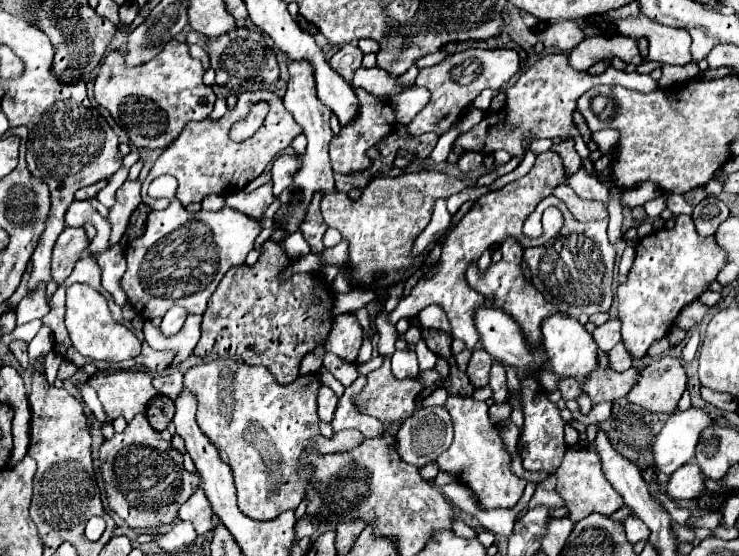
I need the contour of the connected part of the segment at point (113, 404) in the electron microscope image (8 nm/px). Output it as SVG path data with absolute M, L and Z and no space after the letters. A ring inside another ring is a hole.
M122 370L110 374L98 374L86 382L98 392L98 398L106 414L114 420L124 416L130 422L136 414L146 414L148 404L160 396L152 386L152 378L140 370Z

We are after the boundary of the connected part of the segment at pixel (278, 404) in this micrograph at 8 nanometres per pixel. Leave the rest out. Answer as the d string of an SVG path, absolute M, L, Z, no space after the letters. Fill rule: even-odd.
M214 360L190 368L184 374L184 386L198 396L198 426L210 438L212 444L218 444L220 450L228 454L228 464L234 472L234 484L238 490L238 508L252 520L272 520L286 512L288 508L296 510L304 498L304 488L310 472L304 468L298 470L298 460L304 448L316 448L318 452L338 452L352 450L364 441L362 433L356 429L341 431L337 438L324 438L318 430L316 414L316 394L322 386L318 376L298 376L292 384L282 386L264 366L248 366L238 360Z

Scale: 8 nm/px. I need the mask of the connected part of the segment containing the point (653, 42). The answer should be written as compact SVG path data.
M642 14L618 18L618 20L612 20L608 16L604 18L608 22L614 22L620 34L634 36L634 38L646 38L650 42L650 54L654 54L656 62L664 62L664 64L692 62L692 56L690 56L692 38L686 30L656 24L654 20L648 20Z

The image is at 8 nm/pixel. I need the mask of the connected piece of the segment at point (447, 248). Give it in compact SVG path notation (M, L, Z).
M556 152L538 154L534 168L524 178L510 182L502 190L488 192L474 202L470 212L466 212L464 218L446 234L446 240L442 244L440 262L438 262L438 268L434 270L434 274L430 278L422 278L416 282L412 292L408 296L404 296L402 302L398 304L398 308L390 314L390 322L396 324L400 318L414 318L422 308L426 308L430 304L442 304L442 308L446 310L446 316L452 324L454 338L464 340L466 348L474 348L476 342L480 340L480 334L476 332L476 324L474 324L474 312L476 312L476 308L484 306L486 298L482 296L482 292L474 292L474 288L466 282L466 268L472 262L478 262L482 252L490 250L494 244L502 244L506 238L514 238L524 250L546 242L546 238L552 236L552 220L542 220L544 222L544 236L542 238L524 236L522 226L524 226L524 220L534 212L534 208L544 198L552 196L552 190L560 184L570 186L584 200L598 201L608 207L610 200L608 188L602 182L598 182L596 176L586 172L583 167L574 175L568 176L564 170L562 158Z

